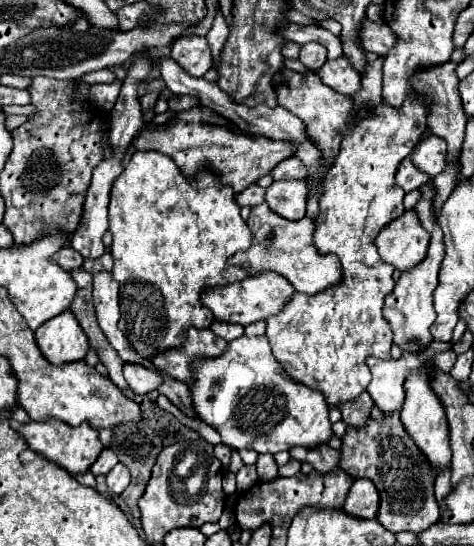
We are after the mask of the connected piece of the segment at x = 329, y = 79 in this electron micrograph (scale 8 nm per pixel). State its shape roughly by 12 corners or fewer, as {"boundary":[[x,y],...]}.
{"boundary":[[345,57],[327,61],[319,77],[337,93],[353,97],[361,75]]}

